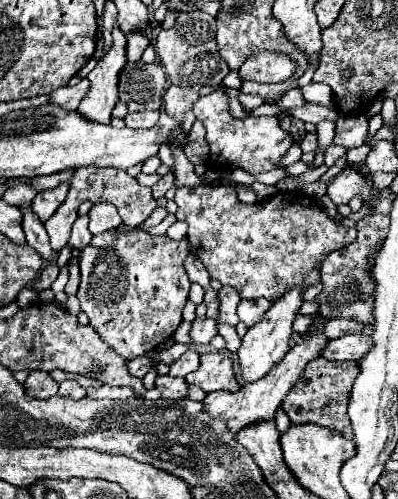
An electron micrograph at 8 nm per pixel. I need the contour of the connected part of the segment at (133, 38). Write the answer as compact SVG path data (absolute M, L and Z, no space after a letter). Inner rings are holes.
M136 31L136 33L128 33L126 35L128 43L126 43L126 53L130 61L138 61L144 53L144 49L150 45L150 39L144 31Z

